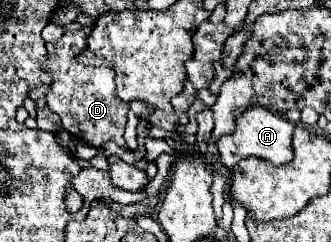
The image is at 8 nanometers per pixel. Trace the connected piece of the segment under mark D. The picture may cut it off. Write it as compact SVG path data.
M65 31L61 39L47 43L47 59L45 69L51 71L53 83L47 93L47 107L61 117L63 129L67 129L73 137L103 147L109 141L115 141L119 147L129 149L123 137L129 103L121 101L115 95L115 77L111 67L87 67L77 61L77 55L85 49L85 31Z

